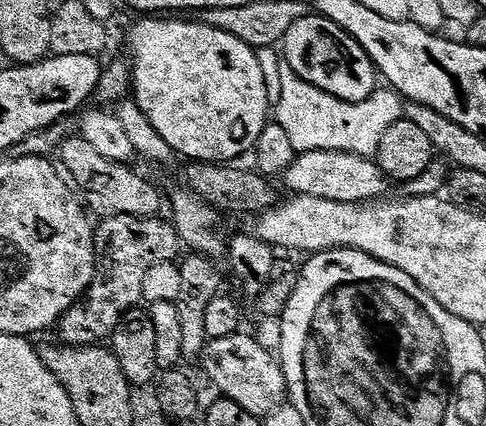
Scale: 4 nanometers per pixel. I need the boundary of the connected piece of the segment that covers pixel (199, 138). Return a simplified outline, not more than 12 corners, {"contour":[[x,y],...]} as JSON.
{"contour":[[188,17],[128,31],[131,94],[177,156],[270,121],[257,48]]}

